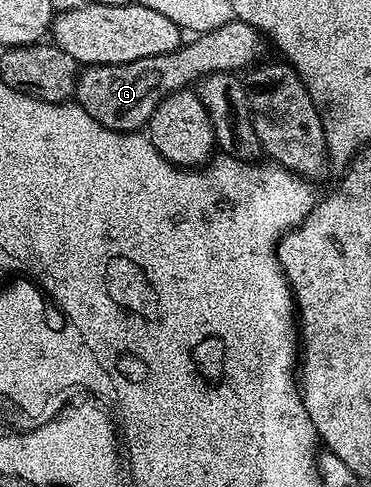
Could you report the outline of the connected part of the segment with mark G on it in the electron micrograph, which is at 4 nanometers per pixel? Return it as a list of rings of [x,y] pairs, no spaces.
[[[232,20],[217,30],[196,35],[192,39],[195,41],[176,48],[169,55],[154,55],[153,58],[141,58],[127,63],[88,65],[78,73],[74,93],[76,103],[80,104],[94,121],[100,122],[106,128],[118,132],[140,131],[150,121],[156,106],[169,94],[184,91],[211,73],[239,72],[247,65],[254,65],[265,48],[263,38],[258,32],[260,31],[252,24]]]

